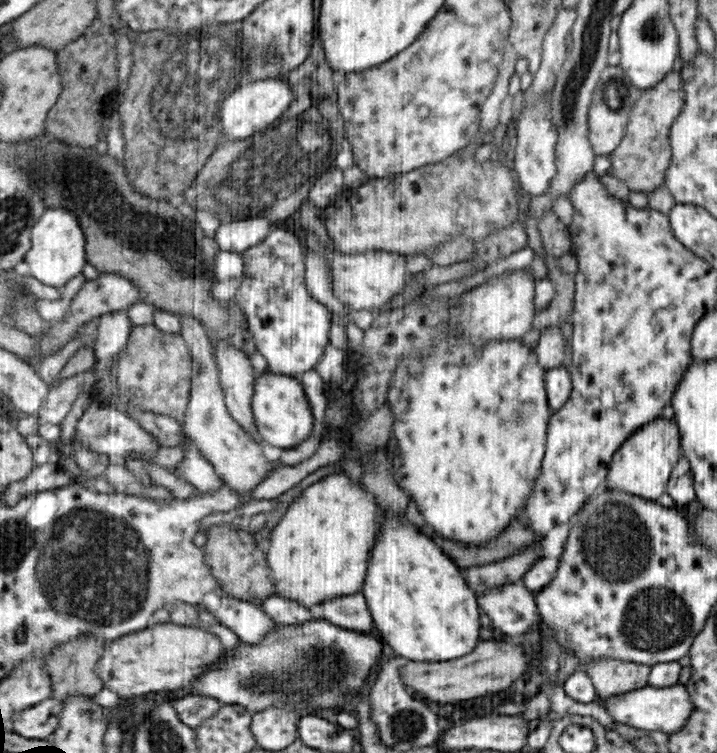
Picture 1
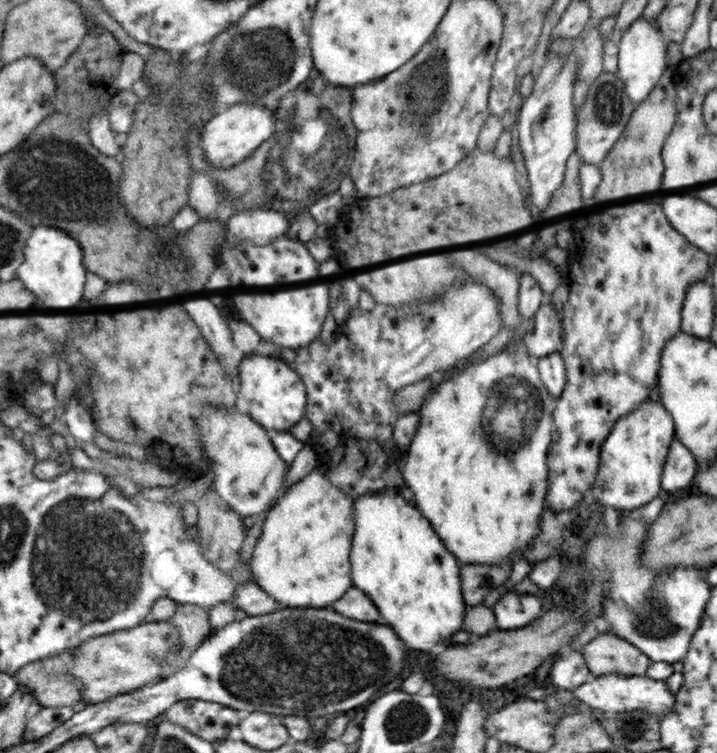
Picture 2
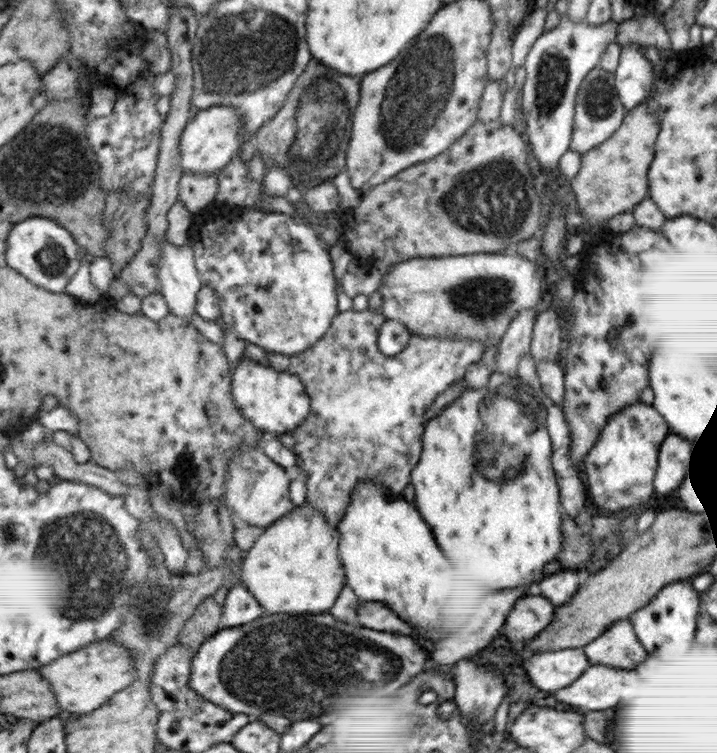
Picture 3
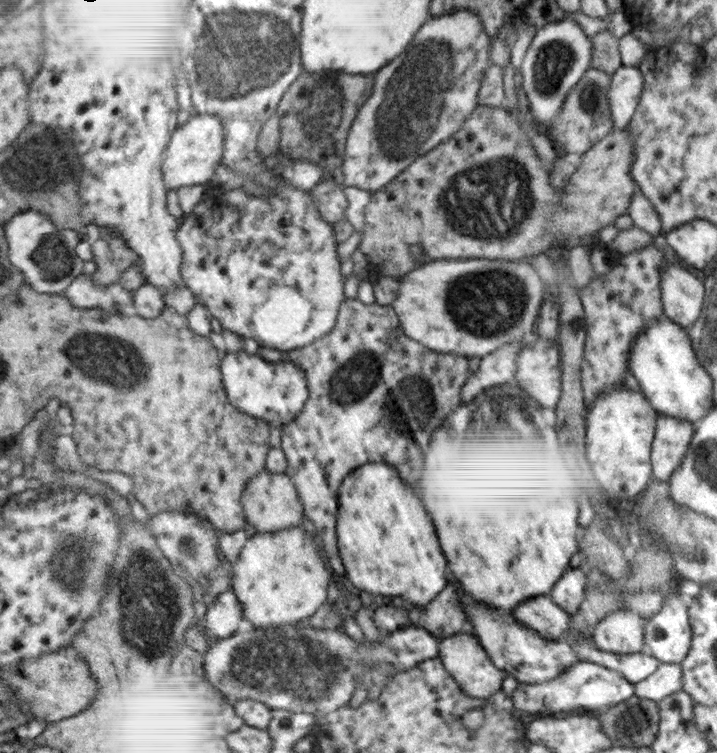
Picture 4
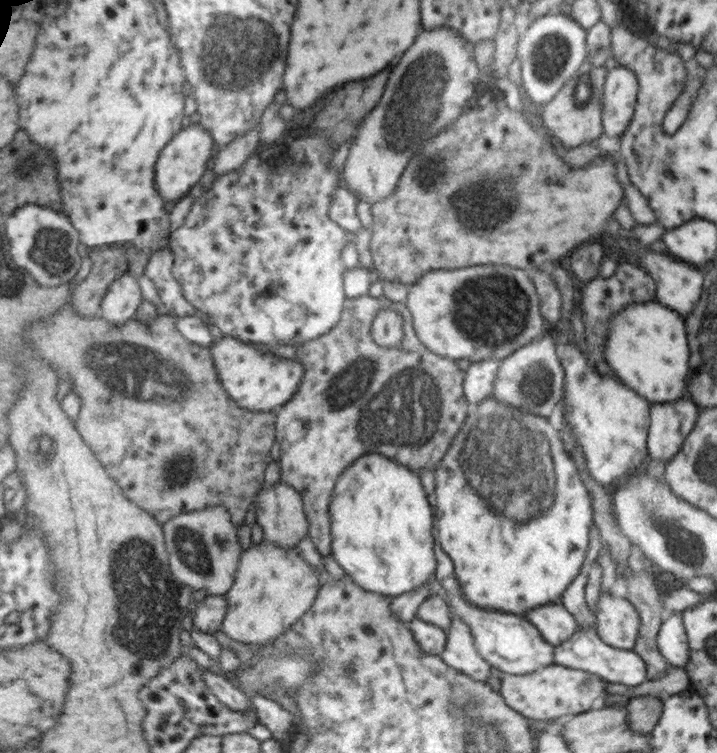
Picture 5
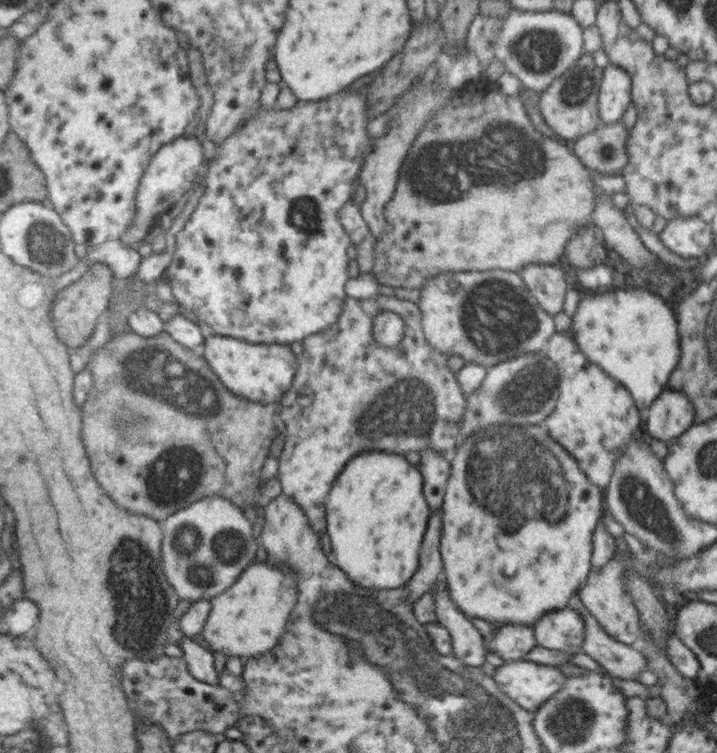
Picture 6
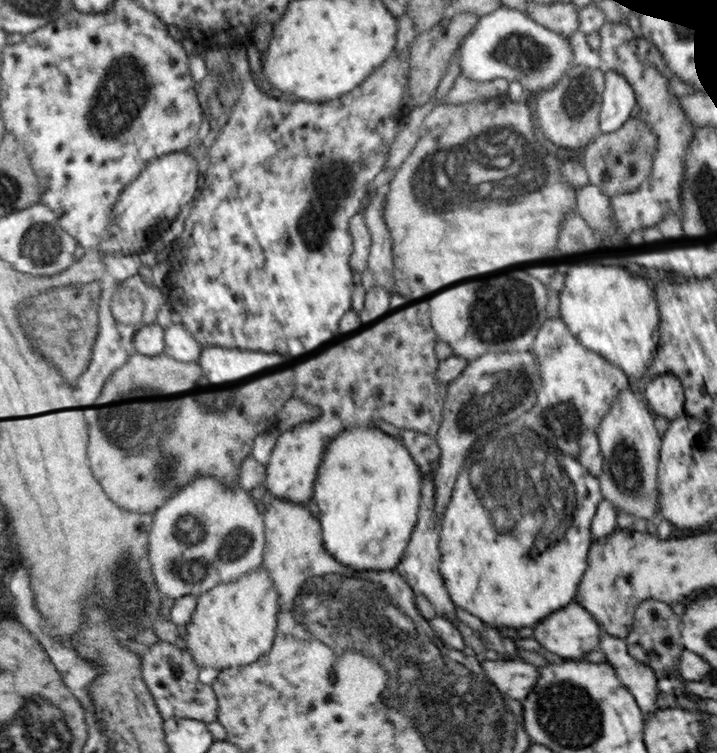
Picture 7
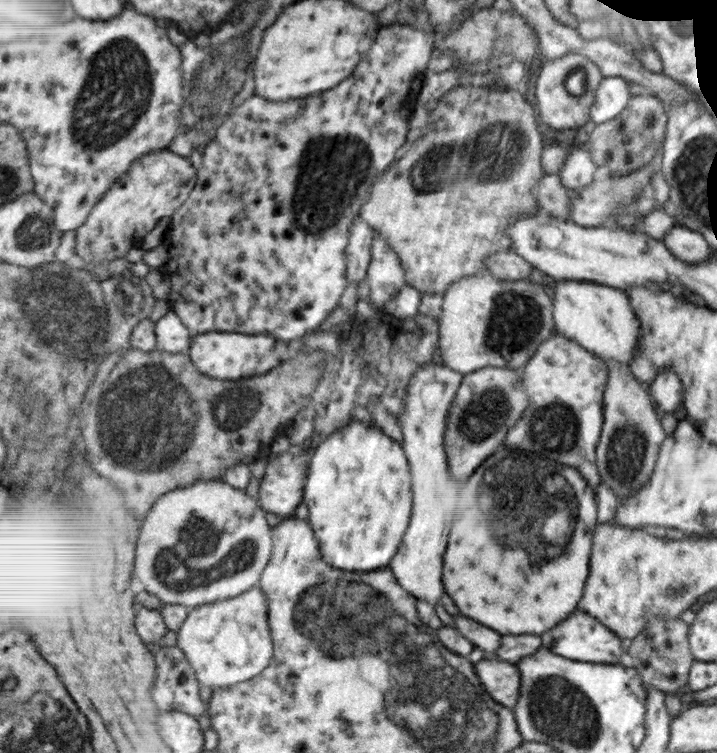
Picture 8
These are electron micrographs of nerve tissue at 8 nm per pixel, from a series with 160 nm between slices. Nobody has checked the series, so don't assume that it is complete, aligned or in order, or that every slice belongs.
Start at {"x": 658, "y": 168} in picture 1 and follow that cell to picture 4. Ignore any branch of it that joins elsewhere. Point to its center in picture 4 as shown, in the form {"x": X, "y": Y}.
{"x": 405, "y": 216}

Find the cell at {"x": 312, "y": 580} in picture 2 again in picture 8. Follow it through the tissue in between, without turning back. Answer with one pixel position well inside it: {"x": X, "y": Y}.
{"x": 229, "y": 643}

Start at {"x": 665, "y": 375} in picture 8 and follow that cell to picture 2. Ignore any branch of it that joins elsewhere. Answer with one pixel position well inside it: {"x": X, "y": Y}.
{"x": 678, "y": 473}

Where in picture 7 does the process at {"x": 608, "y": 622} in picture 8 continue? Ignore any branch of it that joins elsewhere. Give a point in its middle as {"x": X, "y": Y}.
{"x": 627, "y": 567}

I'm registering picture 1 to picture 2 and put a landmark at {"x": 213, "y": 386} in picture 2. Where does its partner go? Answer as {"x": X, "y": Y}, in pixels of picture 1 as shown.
{"x": 216, "y": 400}

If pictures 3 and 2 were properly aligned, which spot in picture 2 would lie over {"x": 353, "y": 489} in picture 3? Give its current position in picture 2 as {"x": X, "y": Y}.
{"x": 352, "y": 481}

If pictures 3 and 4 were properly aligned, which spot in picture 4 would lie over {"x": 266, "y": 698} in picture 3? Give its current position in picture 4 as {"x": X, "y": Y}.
{"x": 266, "y": 698}

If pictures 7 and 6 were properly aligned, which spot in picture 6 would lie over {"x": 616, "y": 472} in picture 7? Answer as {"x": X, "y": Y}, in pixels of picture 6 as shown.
{"x": 618, "y": 481}

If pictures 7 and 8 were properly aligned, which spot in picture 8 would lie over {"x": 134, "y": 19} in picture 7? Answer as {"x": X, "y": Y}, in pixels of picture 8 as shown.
{"x": 133, "y": 15}

